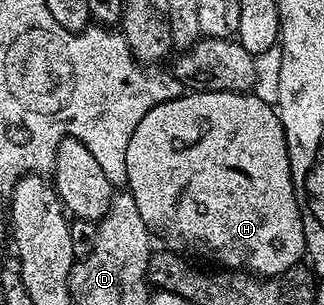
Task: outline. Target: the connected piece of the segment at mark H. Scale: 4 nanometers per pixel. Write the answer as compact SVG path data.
M187 92L181 98L157 104L157 108L145 112L145 120L137 124L137 132L133 132L133 137L129 140L129 148L125 148L125 172L127 173L126 189L133 196L133 200L137 200L137 212L141 212L141 220L145 220L147 229L152 235L159 237L160 234L161 237L167 238L168 247L178 248L180 251L188 250L199 258L208 258L209 261L216 262L216 264L211 264L219 268L265 278L273 278L294 271L302 263L299 262L302 258L304 261L307 254L305 228L293 188L293 176L283 125L276 107L270 102L261 100L253 92L205 92L204 94Z

